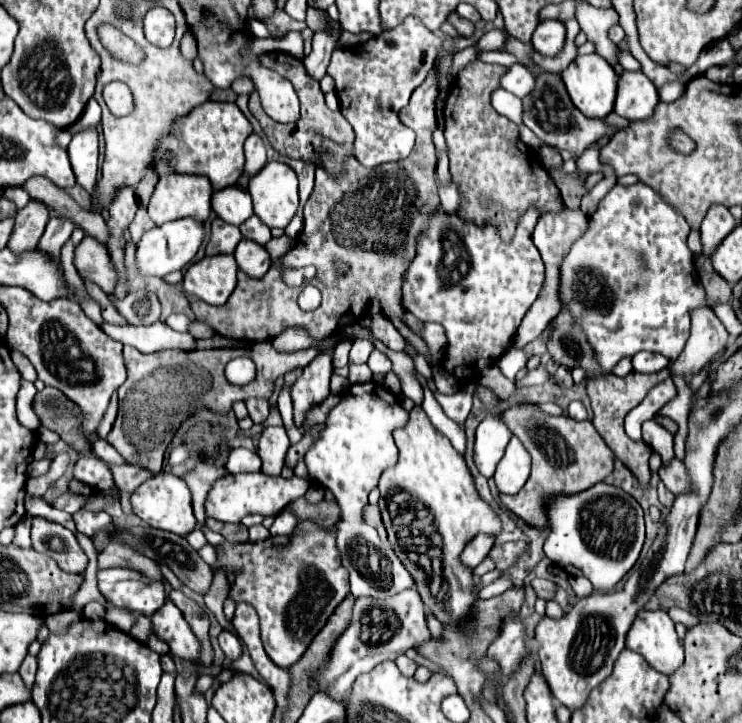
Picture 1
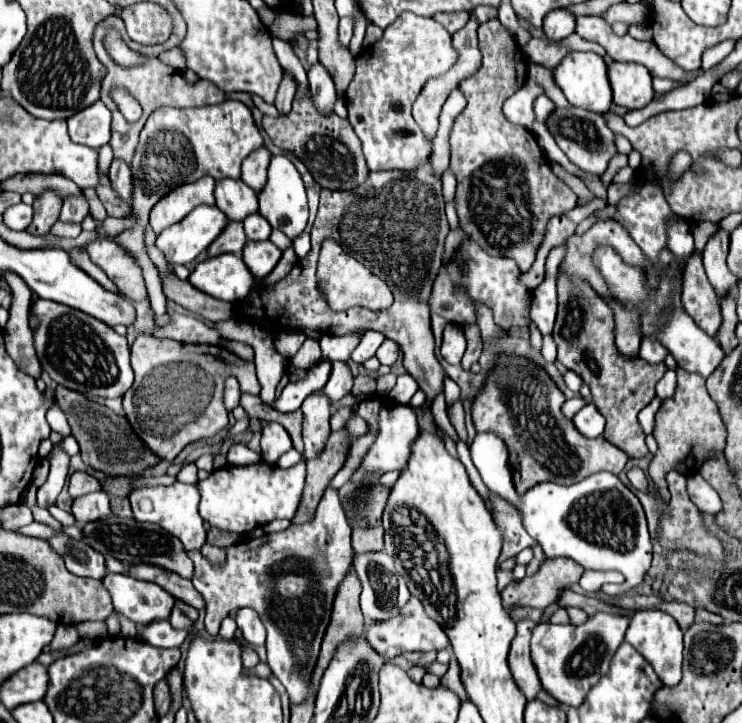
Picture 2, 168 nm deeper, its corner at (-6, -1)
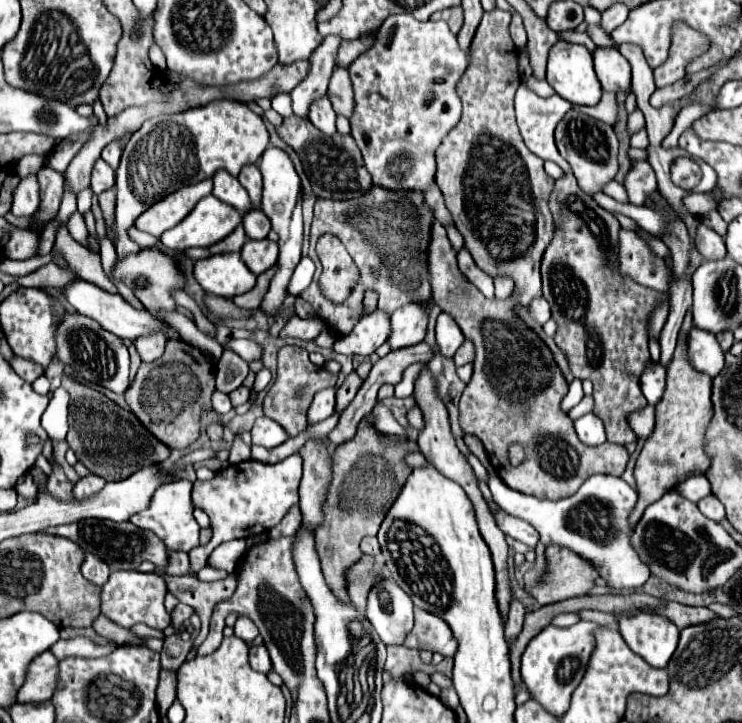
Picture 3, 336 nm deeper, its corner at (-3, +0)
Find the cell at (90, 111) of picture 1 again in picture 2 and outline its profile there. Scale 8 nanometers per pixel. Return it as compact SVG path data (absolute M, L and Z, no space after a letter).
M97 100L87 110L67 120L71 140L95 150L99 150L103 144L109 142L109 124L111 112L101 100Z

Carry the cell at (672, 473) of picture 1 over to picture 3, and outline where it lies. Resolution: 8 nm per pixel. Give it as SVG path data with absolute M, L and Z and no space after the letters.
M708 495L706 499L698 501L698 509L712 521L722 521L724 519L724 505L714 495Z

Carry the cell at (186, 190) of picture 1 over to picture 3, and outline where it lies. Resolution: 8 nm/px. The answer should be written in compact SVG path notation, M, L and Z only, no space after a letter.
M204 179L196 185L182 187L170 193L166 199L148 207L146 213L142 213L136 219L136 229L160 237L164 231L178 225L194 209L194 205L210 193L212 193L212 179Z

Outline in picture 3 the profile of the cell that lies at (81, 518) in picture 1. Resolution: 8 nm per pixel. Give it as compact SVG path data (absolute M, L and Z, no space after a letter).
M88 475L88 477L82 477L76 485L74 485L74 499L86 499L94 493L98 493L102 487L106 485L106 481L98 475Z

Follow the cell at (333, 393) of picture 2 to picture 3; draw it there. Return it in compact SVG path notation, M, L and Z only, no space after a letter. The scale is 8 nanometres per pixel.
M336 387L322 389L322 391L318 391L318 395L314 395L314 401L308 409L308 421L310 423L324 421L334 413L334 395L336 395Z

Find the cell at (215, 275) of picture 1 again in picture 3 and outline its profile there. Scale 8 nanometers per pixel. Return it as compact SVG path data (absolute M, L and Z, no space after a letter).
M240 253L212 255L194 263L194 277L200 287L218 297L236 297L256 285L256 275L242 263Z

